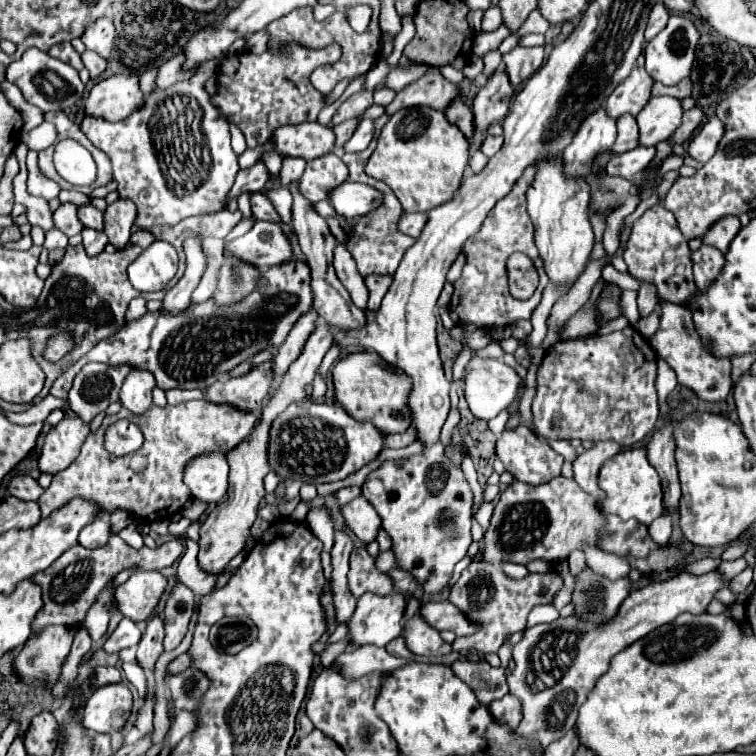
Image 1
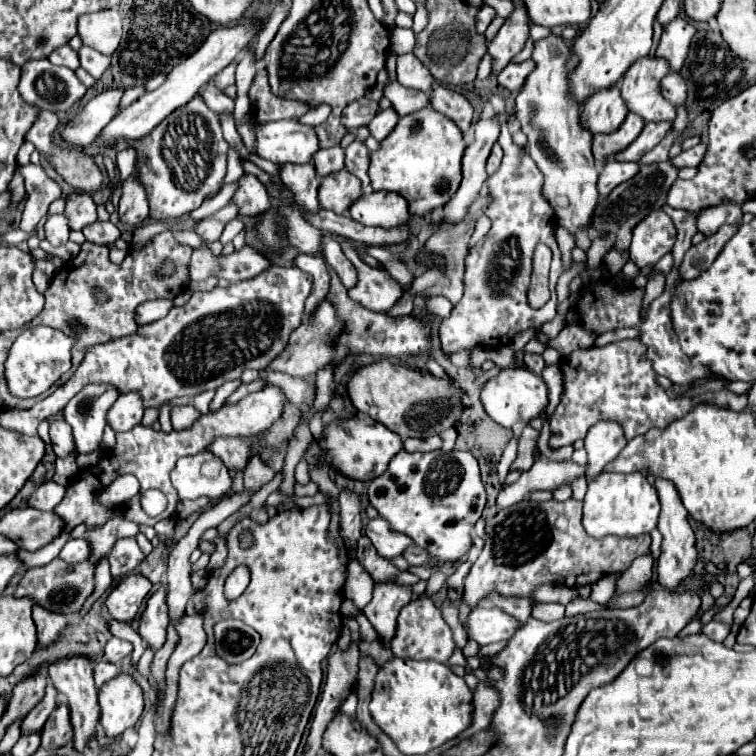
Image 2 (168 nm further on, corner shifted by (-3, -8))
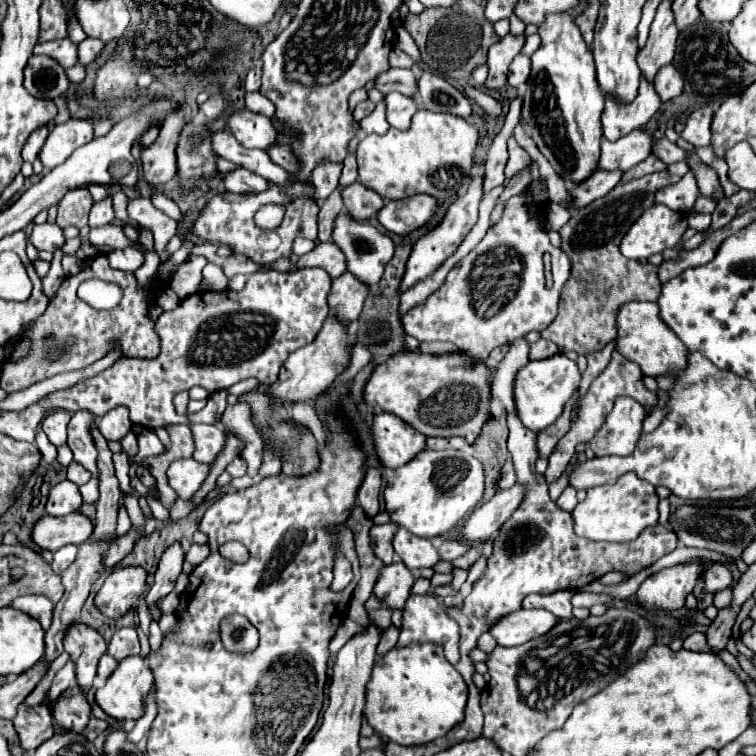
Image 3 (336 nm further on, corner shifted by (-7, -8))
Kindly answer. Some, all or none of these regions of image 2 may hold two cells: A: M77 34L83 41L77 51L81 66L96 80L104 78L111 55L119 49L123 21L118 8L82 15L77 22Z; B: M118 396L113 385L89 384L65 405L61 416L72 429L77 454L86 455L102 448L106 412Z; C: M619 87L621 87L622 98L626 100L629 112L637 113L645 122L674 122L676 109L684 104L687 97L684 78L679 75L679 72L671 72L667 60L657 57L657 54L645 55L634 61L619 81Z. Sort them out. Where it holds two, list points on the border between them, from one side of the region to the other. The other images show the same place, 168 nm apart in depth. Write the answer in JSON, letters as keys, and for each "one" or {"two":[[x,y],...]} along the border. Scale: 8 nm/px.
{"A":{"two":[[83,45],[95,48],[110,56]]},"B":"one","C":{"two":[[671,72],[659,82],[659,86],[661,94],[676,108]]}}

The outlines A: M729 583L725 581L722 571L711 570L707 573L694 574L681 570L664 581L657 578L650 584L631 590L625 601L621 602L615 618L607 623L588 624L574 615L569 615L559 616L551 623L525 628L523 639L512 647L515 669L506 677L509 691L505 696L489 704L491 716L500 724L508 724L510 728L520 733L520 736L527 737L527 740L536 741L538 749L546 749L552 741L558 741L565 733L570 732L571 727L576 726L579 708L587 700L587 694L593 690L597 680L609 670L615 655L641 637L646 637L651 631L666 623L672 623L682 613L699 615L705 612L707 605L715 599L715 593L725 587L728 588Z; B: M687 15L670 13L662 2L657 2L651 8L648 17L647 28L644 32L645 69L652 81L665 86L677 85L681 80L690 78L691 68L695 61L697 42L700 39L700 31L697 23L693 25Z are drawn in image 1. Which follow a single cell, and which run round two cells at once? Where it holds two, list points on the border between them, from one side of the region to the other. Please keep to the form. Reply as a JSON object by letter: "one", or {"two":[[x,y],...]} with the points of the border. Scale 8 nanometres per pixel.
{"A":{"two":[[508,692],[513,693],[522,702],[522,716],[516,730]]},"B":{"two":[[671,13],[664,27],[651,40],[645,43]]}}

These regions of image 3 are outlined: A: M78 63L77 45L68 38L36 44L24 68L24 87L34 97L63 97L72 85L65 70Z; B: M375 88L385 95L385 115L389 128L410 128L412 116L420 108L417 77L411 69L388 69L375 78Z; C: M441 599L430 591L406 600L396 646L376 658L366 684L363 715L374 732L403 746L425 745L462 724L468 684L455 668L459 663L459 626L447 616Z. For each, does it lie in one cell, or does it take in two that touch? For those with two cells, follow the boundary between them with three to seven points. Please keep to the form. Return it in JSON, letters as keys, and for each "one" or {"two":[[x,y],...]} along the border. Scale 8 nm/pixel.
{"A":{"two":[[33,54],[46,54],[65,69]]},"B":{"two":[[385,95],[390,91],[396,91],[416,99]]},"C":{"two":[[394,646],[412,643],[433,643],[442,650],[445,658],[454,666]]}}

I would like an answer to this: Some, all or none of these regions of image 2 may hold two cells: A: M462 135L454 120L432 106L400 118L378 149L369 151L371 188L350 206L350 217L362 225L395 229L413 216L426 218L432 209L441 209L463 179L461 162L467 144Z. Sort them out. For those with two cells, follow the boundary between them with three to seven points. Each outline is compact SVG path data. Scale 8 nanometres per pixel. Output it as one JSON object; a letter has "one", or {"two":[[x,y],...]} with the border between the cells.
{"A":{"two":[[370,191],[390,190],[397,192],[406,201],[408,211],[412,216]]}}

